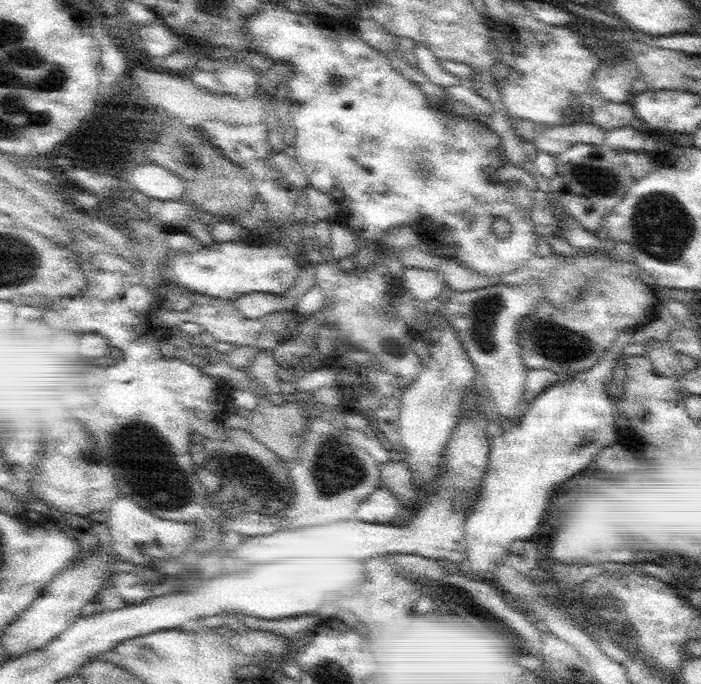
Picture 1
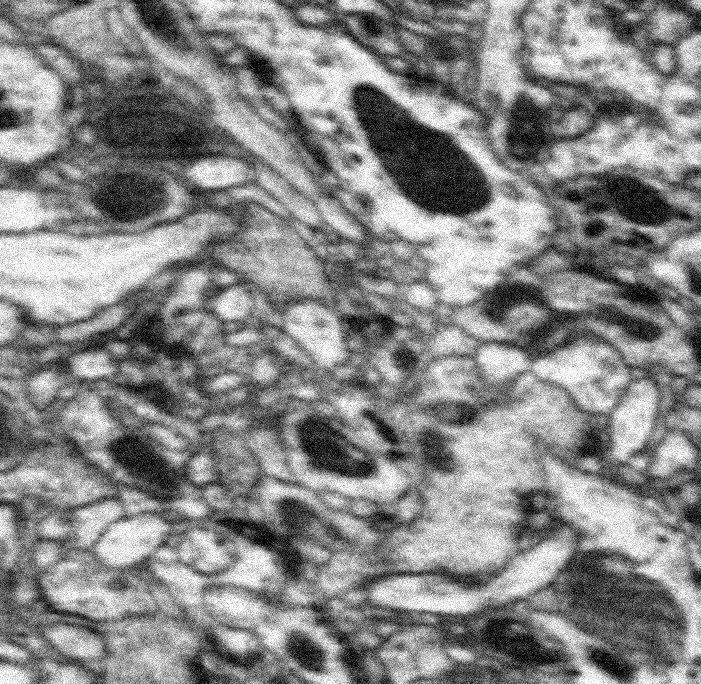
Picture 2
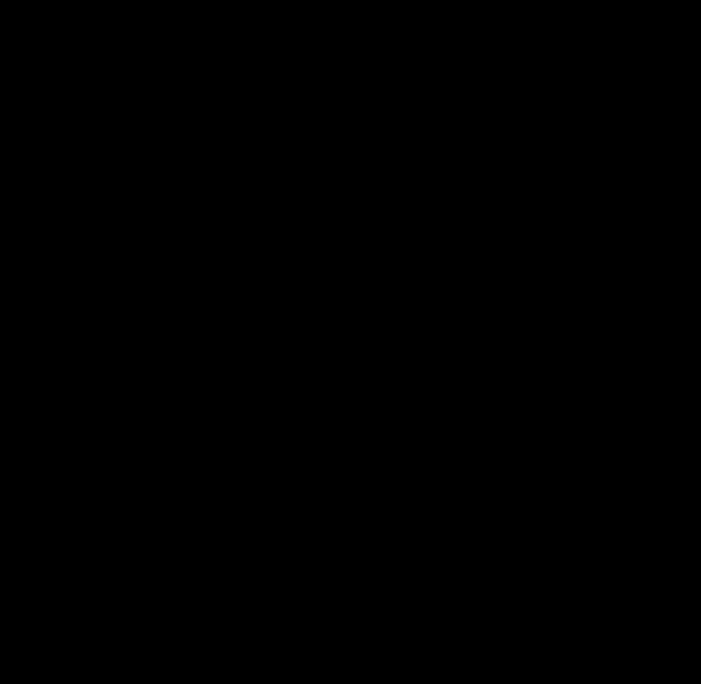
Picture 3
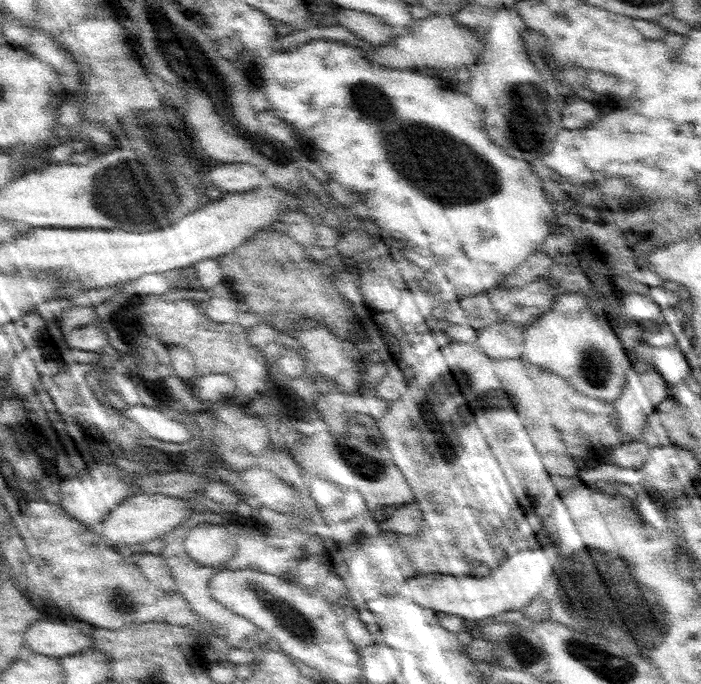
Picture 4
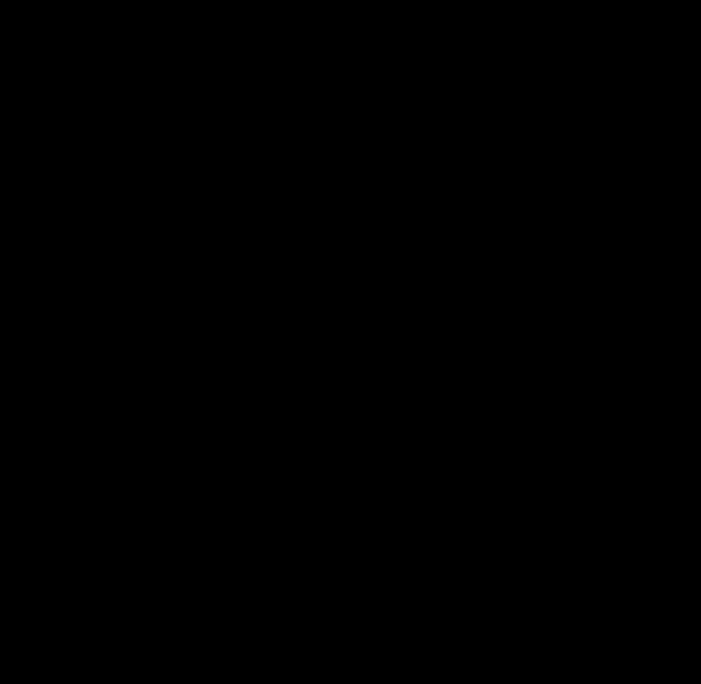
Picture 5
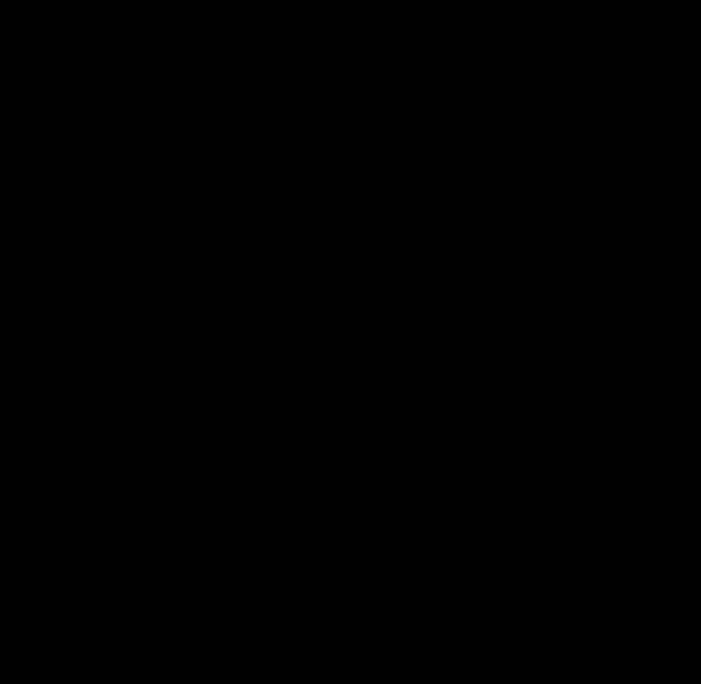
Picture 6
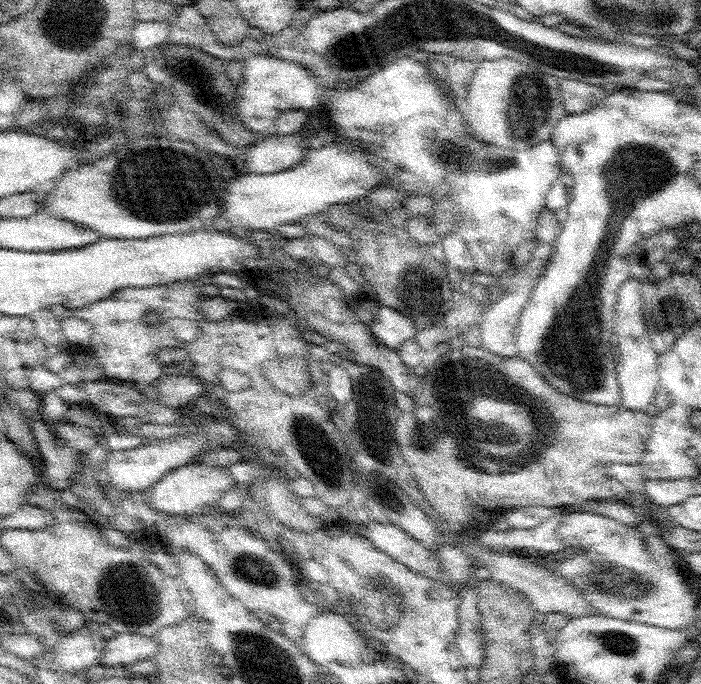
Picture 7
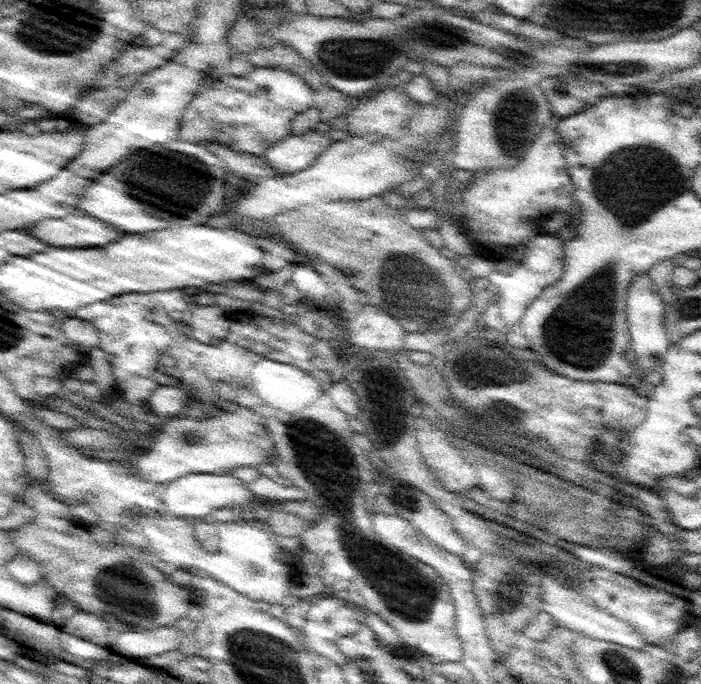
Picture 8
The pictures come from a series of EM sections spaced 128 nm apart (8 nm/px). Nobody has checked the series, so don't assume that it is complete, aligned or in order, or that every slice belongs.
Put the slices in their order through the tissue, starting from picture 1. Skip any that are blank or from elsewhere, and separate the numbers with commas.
1, 2, 4, 7, 8

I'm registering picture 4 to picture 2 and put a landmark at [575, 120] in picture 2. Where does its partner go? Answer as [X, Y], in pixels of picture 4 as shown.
[578, 118]

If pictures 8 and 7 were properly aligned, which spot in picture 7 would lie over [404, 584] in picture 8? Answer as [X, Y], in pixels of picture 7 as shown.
[408, 603]

